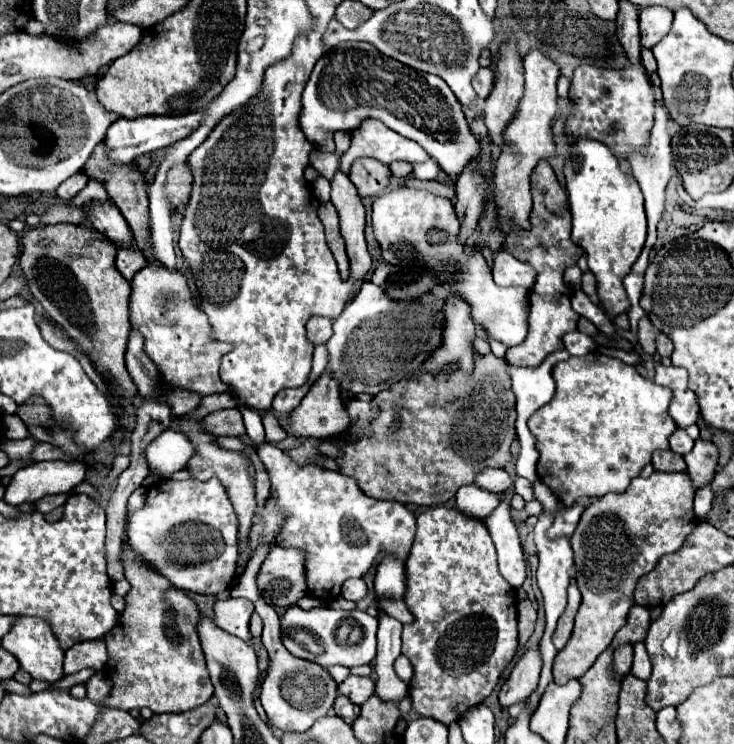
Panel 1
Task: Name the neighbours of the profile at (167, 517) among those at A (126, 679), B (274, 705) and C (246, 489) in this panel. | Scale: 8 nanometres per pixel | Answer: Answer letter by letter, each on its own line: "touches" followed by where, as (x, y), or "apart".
A: touches (154, 567)
B: touches (233, 582)
C: touches (229, 501)

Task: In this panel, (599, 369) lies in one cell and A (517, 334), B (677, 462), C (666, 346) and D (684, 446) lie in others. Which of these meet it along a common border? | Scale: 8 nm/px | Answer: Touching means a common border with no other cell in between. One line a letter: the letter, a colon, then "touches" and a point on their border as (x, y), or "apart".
A: apart
B: touches (657, 450)
C: apart
D: touches (668, 438)

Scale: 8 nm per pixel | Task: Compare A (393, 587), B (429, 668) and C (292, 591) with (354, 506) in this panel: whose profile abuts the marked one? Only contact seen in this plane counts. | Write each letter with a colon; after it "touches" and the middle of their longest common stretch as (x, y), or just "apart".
A: touches (396, 557)
B: touches (413, 538)
C: touches (303, 559)

